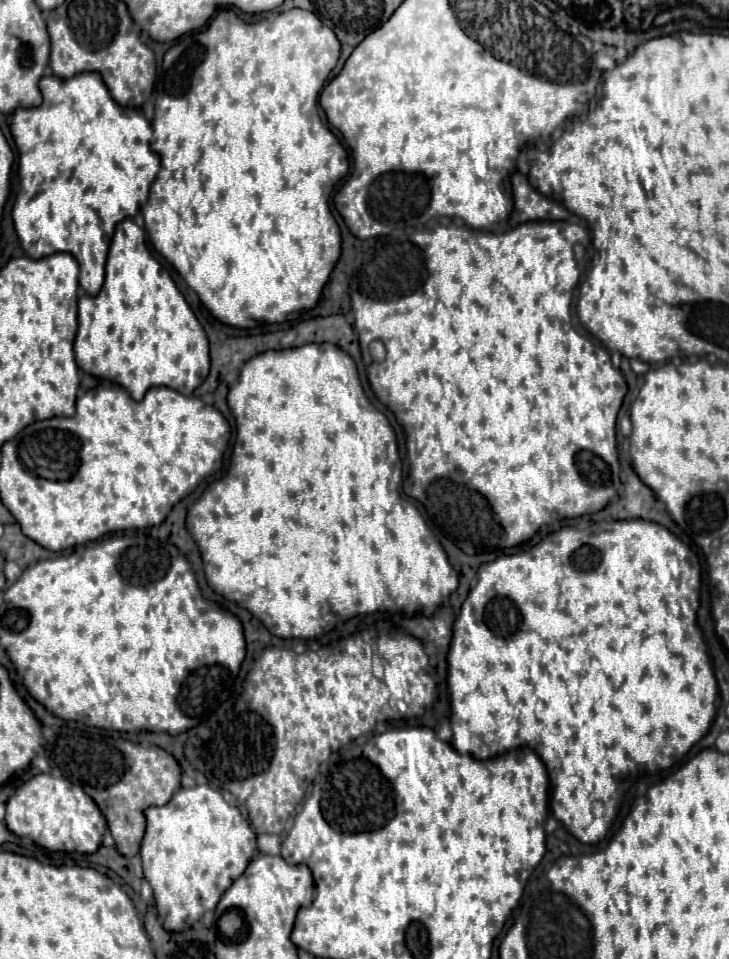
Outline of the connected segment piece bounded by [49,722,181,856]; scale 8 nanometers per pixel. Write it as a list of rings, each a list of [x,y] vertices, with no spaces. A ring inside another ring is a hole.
[[[61,722],[59,728],[53,728],[55,732],[55,740],[49,746],[49,762],[53,768],[57,768],[65,778],[69,778],[73,784],[81,784],[81,788],[95,800],[95,804],[99,806],[99,810],[103,812],[109,832],[115,840],[117,850],[123,856],[135,856],[139,852],[139,844],[143,840],[145,834],[145,816],[143,810],[147,806],[163,806],[171,800],[171,796],[175,794],[175,790],[181,786],[181,768],[177,764],[177,760],[165,752],[159,746],[139,746],[133,744],[129,740],[123,740],[119,734],[113,734],[111,730],[103,730],[103,728],[93,728],[93,726],[85,726],[85,724],[77,724],[77,722]],[[121,794],[129,796],[129,800],[121,800]]]

